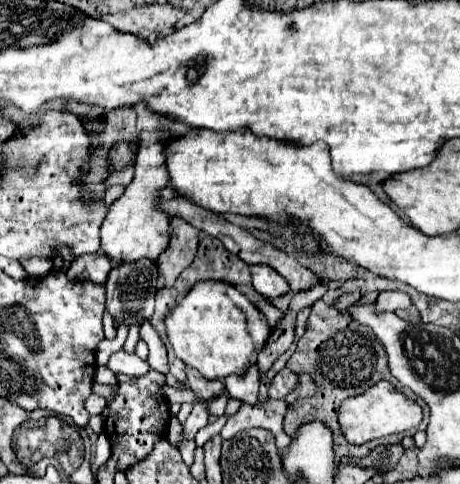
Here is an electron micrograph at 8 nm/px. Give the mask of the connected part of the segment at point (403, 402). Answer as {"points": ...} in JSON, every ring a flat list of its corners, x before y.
{"points":[[381,380,381,384,375,384,373,388,365,390,361,396,347,398,341,404,339,416,337,416,343,436,349,440,349,444,357,444,357,446,365,444,369,440,377,440,377,438,383,438,389,434,417,428,421,418,423,418,421,406,415,400,407,398,401,390,397,390,387,380]]}

